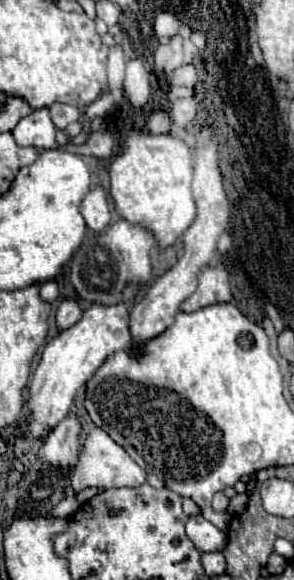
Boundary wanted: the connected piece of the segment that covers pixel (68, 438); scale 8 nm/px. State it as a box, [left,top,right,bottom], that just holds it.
[39,412,81,468]

